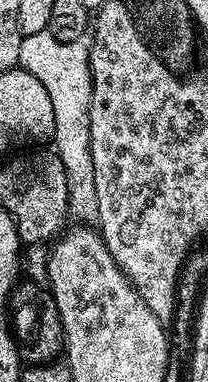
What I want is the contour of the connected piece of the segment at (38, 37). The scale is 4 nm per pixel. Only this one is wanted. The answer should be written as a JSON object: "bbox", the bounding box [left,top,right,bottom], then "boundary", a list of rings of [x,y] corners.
{"bbox":[18,31,98,222],"boundary":[[[50,31],[37,32],[23,36],[18,63],[28,74],[40,78],[48,98],[52,98],[52,114],[54,115],[53,147],[58,153],[60,162],[66,171],[68,182],[68,198],[66,206],[69,215],[75,216],[78,222],[94,222],[98,219],[96,206],[96,180],[92,174],[92,154],[90,153],[90,127],[88,126],[88,110],[90,109],[90,49],[85,39],[72,42],[60,42]]]}

